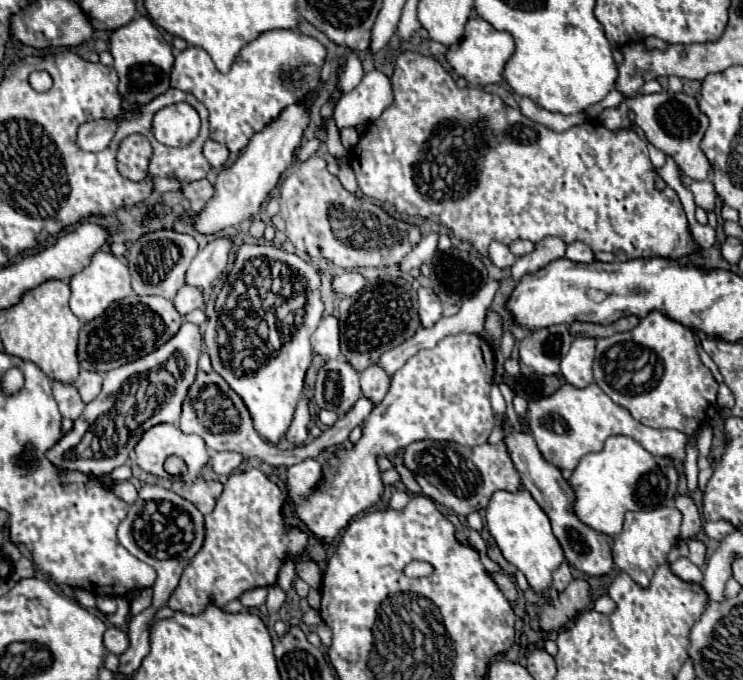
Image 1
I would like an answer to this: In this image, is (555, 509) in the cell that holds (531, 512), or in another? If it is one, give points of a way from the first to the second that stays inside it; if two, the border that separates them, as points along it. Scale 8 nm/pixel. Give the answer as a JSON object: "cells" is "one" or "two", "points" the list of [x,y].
{"cells":"two","points":[[523,489],[532,495],[532,498],[538,502],[540,508],[548,516],[552,532],[563,550],[565,561]]}

